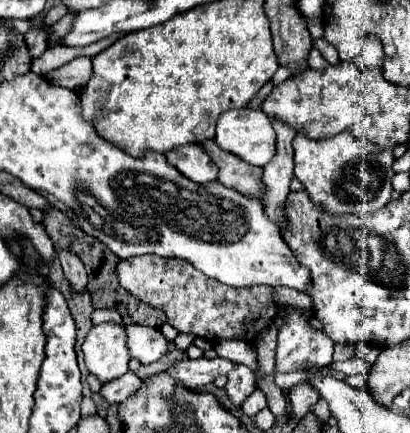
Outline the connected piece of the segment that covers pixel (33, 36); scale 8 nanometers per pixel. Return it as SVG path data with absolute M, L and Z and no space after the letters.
M32 30L26 36L26 44L28 44L28 52L32 58L38 58L46 48L48 48L48 38L44 36L42 30Z

